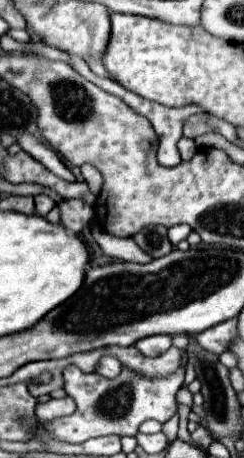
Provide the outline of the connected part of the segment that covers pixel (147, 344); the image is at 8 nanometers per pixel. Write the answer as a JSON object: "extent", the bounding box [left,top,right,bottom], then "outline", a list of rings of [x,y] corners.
{"extent":[135,335,173,357],"outline":[[[151,335],[151,337],[145,337],[145,339],[137,341],[135,347],[147,357],[157,357],[171,347],[171,341],[173,341],[171,335]]]}

